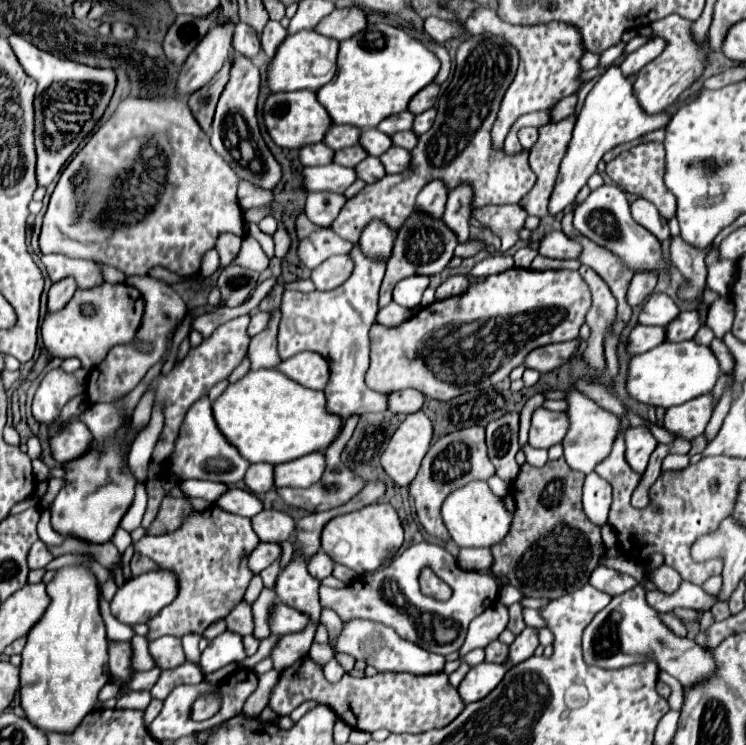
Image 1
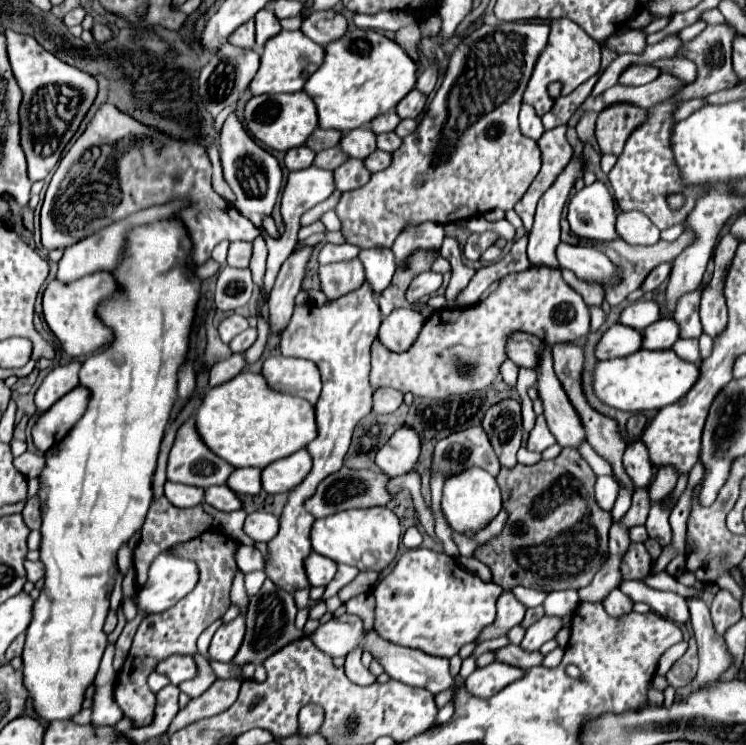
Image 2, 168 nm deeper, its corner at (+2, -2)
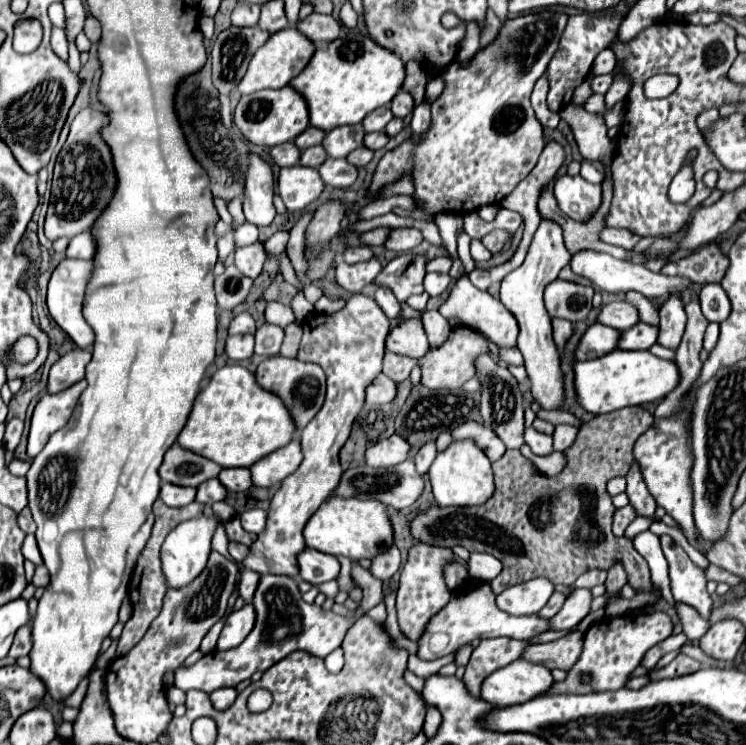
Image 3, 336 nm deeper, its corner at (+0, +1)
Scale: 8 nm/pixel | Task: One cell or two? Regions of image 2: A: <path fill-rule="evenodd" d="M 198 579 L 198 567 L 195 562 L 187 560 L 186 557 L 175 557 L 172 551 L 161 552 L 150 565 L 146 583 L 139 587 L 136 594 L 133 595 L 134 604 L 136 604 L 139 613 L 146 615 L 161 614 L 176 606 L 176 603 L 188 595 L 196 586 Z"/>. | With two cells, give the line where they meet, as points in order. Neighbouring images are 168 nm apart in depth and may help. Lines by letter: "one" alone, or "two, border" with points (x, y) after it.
A: one

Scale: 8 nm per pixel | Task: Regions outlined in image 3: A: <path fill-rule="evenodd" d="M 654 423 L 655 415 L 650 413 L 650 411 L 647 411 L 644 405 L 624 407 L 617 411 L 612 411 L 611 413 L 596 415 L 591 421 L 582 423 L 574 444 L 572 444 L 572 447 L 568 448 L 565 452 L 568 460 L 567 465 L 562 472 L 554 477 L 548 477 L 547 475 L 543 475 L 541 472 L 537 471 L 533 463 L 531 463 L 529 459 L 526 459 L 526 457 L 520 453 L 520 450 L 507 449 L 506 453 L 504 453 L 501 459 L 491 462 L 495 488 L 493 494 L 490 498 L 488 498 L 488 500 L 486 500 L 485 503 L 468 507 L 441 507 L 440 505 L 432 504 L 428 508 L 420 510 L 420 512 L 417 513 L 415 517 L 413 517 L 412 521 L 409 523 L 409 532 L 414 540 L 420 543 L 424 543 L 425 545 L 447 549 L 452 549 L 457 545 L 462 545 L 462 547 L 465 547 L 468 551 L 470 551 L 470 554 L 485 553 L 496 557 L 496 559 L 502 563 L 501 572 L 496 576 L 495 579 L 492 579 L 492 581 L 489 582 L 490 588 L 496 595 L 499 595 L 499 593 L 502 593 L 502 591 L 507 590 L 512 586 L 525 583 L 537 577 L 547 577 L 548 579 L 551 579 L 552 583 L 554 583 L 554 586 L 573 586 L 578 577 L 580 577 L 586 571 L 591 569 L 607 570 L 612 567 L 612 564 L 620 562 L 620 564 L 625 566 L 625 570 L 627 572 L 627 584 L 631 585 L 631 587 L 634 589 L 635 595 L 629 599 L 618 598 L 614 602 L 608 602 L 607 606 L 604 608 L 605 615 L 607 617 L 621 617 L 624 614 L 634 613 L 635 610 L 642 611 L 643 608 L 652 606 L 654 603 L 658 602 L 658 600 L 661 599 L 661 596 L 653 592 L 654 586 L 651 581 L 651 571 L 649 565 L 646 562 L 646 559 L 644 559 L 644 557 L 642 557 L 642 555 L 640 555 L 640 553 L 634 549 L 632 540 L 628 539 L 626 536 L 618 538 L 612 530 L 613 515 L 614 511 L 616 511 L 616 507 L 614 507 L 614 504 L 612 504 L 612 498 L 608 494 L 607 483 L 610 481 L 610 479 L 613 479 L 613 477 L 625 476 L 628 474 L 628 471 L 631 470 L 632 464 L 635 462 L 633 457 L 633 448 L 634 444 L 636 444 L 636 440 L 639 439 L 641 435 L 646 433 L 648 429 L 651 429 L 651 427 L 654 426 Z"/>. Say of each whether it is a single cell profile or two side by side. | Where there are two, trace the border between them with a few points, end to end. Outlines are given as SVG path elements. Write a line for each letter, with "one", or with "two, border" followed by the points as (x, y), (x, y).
A: one

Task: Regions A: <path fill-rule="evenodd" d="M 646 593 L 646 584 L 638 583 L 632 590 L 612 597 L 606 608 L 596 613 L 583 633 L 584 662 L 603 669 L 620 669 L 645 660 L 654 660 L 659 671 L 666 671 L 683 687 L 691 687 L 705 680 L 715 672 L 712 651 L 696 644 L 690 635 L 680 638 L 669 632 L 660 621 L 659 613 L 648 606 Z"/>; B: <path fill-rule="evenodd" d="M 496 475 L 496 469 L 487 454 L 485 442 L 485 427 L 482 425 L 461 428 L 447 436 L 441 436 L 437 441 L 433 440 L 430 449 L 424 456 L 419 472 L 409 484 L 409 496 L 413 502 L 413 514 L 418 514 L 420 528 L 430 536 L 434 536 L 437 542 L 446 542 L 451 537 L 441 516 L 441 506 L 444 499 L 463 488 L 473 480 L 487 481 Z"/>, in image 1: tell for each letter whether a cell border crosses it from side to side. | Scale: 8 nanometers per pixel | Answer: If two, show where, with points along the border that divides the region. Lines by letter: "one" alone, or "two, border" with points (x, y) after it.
A: one
B: one

